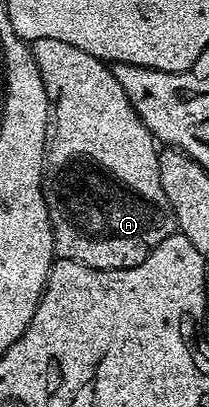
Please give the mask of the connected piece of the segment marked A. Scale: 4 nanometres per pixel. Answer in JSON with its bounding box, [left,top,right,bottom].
[30,39,177,269]

